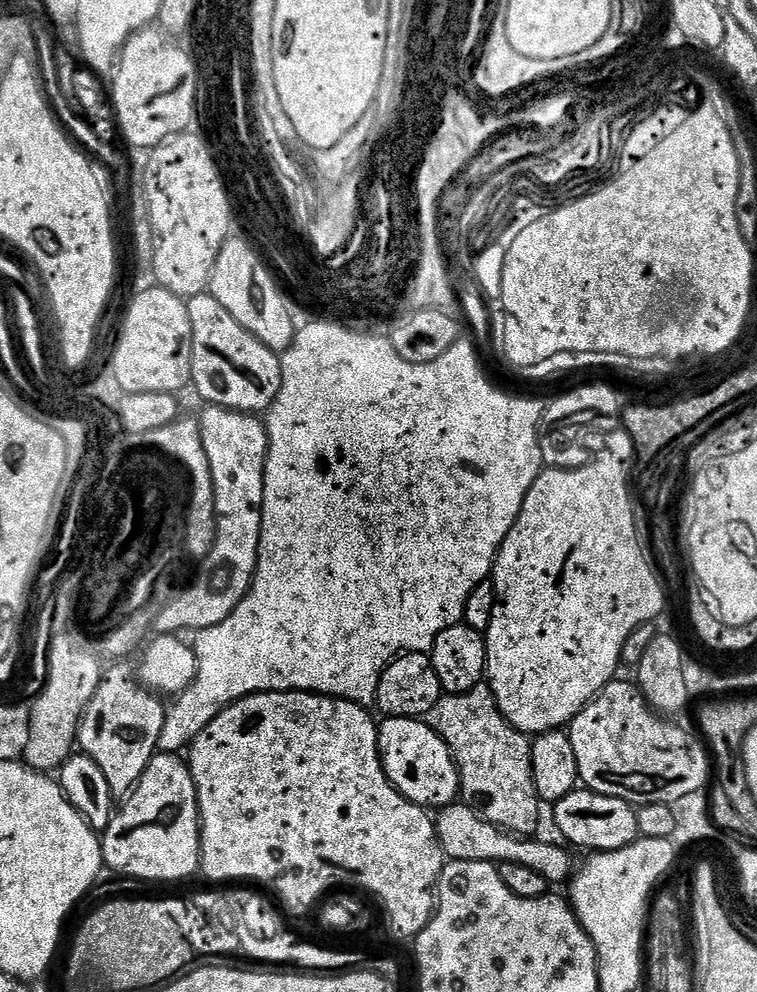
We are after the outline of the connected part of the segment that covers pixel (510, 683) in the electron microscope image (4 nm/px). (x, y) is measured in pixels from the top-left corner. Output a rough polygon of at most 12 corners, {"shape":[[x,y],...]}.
{"shape":[[630,434],[545,467],[496,555],[486,682],[572,720],[664,608]]}

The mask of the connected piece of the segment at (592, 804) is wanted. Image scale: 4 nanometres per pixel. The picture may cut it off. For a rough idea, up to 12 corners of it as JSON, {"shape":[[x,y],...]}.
{"shape":[[580,786],[555,801],[569,845],[613,852],[638,839],[636,808]]}

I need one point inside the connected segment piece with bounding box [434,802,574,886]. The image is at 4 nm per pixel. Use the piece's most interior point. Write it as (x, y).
(463, 835)

